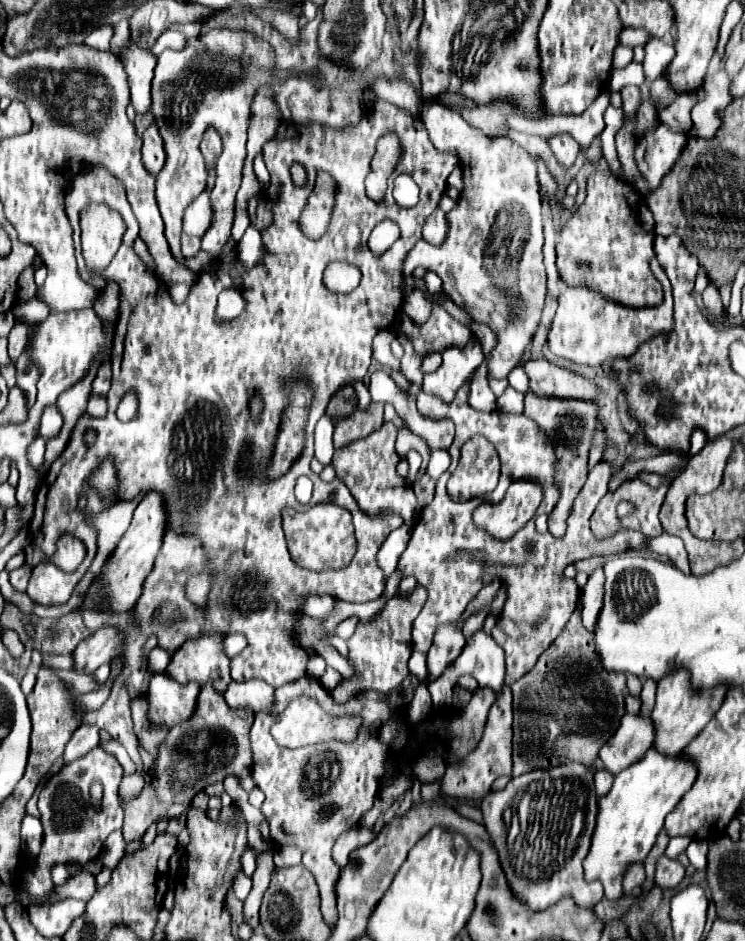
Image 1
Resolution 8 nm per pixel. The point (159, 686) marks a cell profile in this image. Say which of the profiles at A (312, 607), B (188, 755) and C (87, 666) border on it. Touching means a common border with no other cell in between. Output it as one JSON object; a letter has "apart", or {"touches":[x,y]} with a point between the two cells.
{"A":"apart","B":{"touches":[194,711]},"C":"apart"}

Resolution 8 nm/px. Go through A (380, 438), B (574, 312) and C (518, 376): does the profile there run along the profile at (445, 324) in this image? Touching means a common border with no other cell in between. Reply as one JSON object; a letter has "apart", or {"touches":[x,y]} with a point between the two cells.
{"A":"apart","B":"apart","C":"apart"}

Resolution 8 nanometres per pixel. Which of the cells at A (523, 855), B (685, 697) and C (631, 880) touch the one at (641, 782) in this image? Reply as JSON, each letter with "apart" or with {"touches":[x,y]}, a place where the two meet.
{"A":{"touches":[588,851]},"B":{"touches":[665,754]},"C":{"touches":[625,873]}}

